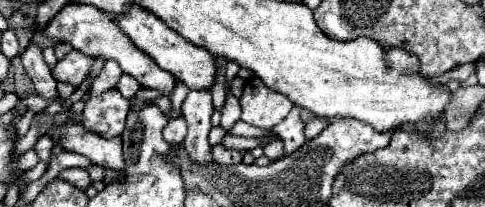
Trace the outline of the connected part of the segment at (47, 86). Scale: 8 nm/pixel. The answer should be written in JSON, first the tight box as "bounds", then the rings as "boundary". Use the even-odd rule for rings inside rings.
{"bounds":[20,43,56,99],"boundary":[[[30,43],[24,53],[20,55],[22,59],[22,65],[28,73],[28,77],[32,79],[34,87],[36,87],[36,93],[46,97],[46,99],[54,99],[56,95],[56,79],[52,77],[48,65],[44,63],[44,57],[42,57],[42,49],[34,43]]]}

